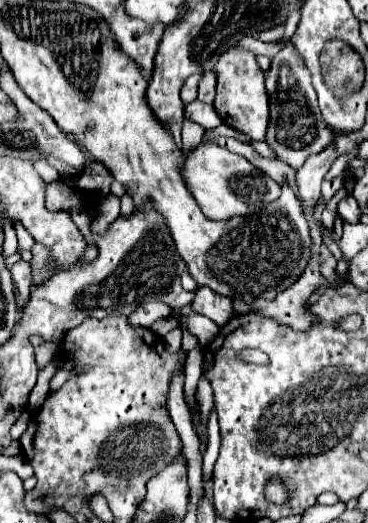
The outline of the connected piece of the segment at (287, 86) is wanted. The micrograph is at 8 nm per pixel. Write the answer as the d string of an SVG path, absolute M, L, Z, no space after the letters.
M288 43L272 59L272 67L266 73L266 89L272 99L266 143L280 161L298 169L298 167L302 167L306 157L320 153L326 145L332 143L332 129L320 117L316 91L310 83L310 73L306 69L300 53L296 53L296 49L292 49L292 43Z

